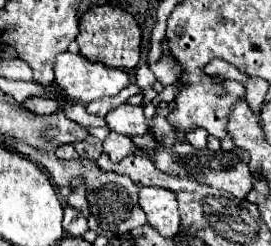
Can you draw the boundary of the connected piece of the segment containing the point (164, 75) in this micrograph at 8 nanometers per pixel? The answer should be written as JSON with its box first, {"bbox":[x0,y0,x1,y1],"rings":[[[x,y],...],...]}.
{"bbox":[147,39,183,87],"rings":[[[163,39],[161,47],[163,47],[163,55],[161,55],[161,59],[159,59],[157,63],[147,65],[147,67],[153,71],[155,79],[165,87],[165,85],[173,85],[173,83],[177,83],[177,81],[181,79],[181,73],[183,73],[183,71],[181,71],[181,65],[177,63],[177,59],[173,57],[173,53],[169,51],[167,39]]]}

